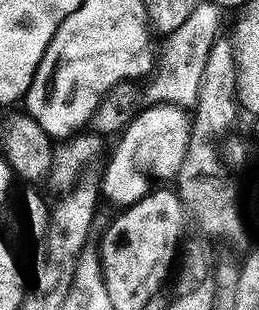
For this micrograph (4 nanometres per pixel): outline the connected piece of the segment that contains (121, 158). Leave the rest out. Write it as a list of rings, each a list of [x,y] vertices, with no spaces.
[[[153,105],[137,114],[119,138],[120,142],[101,176],[101,196],[118,209],[130,208],[149,196],[160,184],[177,180],[191,143],[193,120],[187,110]]]

